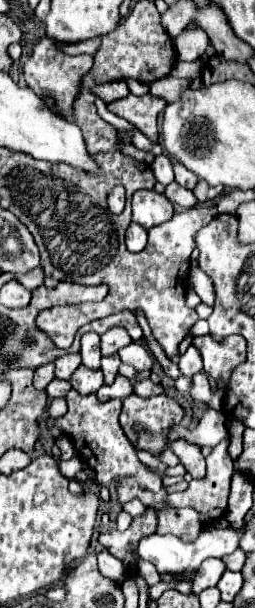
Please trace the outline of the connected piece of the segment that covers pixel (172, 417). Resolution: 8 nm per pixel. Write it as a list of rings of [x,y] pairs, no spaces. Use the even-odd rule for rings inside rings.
[[[136,394],[128,396],[122,400],[122,412],[120,412],[120,426],[128,440],[138,448],[138,450],[148,450],[154,456],[158,456],[168,444],[166,444],[166,432],[172,424],[178,424],[184,418],[184,410],[174,398],[168,398],[166,394],[160,396],[150,396],[150,398],[140,398]]]

